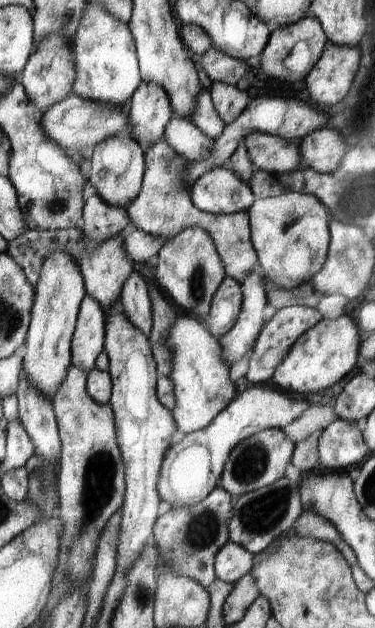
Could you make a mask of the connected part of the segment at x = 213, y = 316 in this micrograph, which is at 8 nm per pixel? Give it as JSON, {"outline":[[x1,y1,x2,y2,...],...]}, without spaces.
{"outline":[[227,275,214,293,209,314,204,319,206,328,215,338,220,339,233,329,240,317,242,301,241,284]]}

